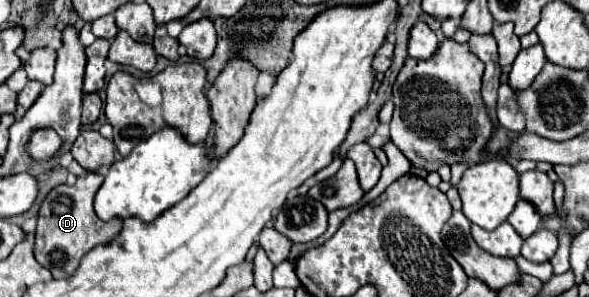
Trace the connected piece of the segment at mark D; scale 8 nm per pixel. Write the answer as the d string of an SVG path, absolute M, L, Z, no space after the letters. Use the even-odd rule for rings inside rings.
M88 172L86 176L78 178L74 186L66 186L66 184L56 186L40 206L34 256L44 268L52 272L54 278L68 278L70 274L74 274L76 268L80 266L80 258L86 252L90 252L100 244L112 242L114 236L118 236L118 232L122 230L120 218L102 222L92 208L94 194L98 192L102 180L104 176Z

